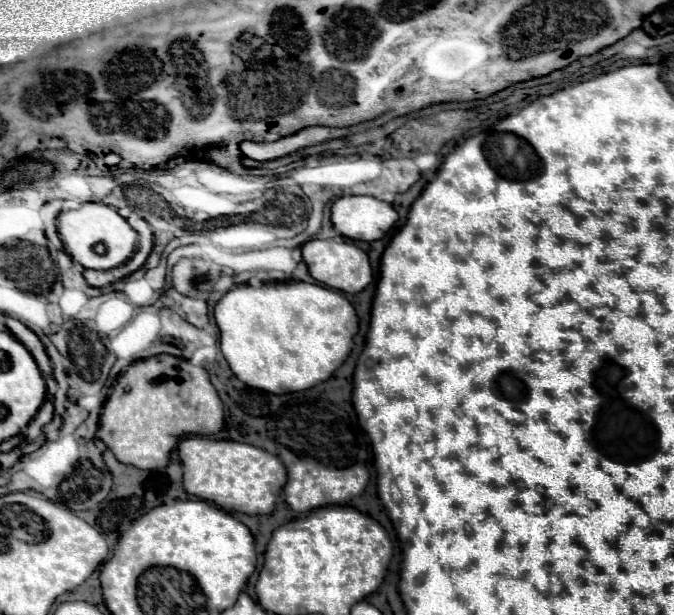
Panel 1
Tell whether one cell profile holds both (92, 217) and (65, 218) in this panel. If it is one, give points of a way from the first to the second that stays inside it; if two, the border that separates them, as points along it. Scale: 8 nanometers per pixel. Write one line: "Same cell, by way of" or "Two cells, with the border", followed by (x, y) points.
Same cell, by way of (78, 218)

